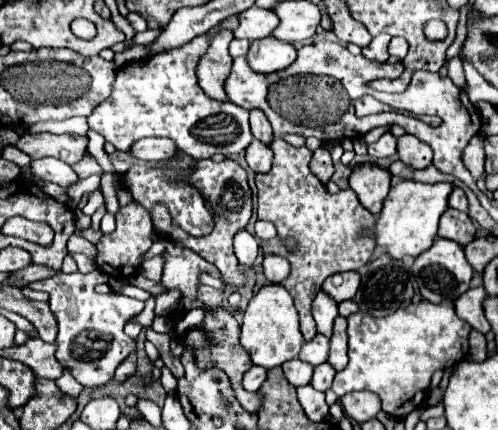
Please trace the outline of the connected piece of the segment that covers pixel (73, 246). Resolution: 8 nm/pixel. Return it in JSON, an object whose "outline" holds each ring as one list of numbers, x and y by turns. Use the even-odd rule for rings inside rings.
{"outline":[[76,233,68,239,68,251,70,251,70,253,84,253,84,255,88,255,90,259,96,259,96,255,98,255,96,245,90,243,88,239,76,235]]}

